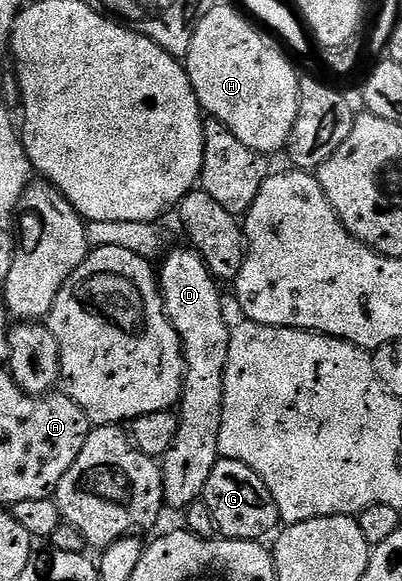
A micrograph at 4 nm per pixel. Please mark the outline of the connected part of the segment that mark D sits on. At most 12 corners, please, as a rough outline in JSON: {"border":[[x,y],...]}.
{"border":[[198,252],[162,257],[163,311],[183,341],[179,429],[163,499],[186,510],[221,459],[231,328]]}

